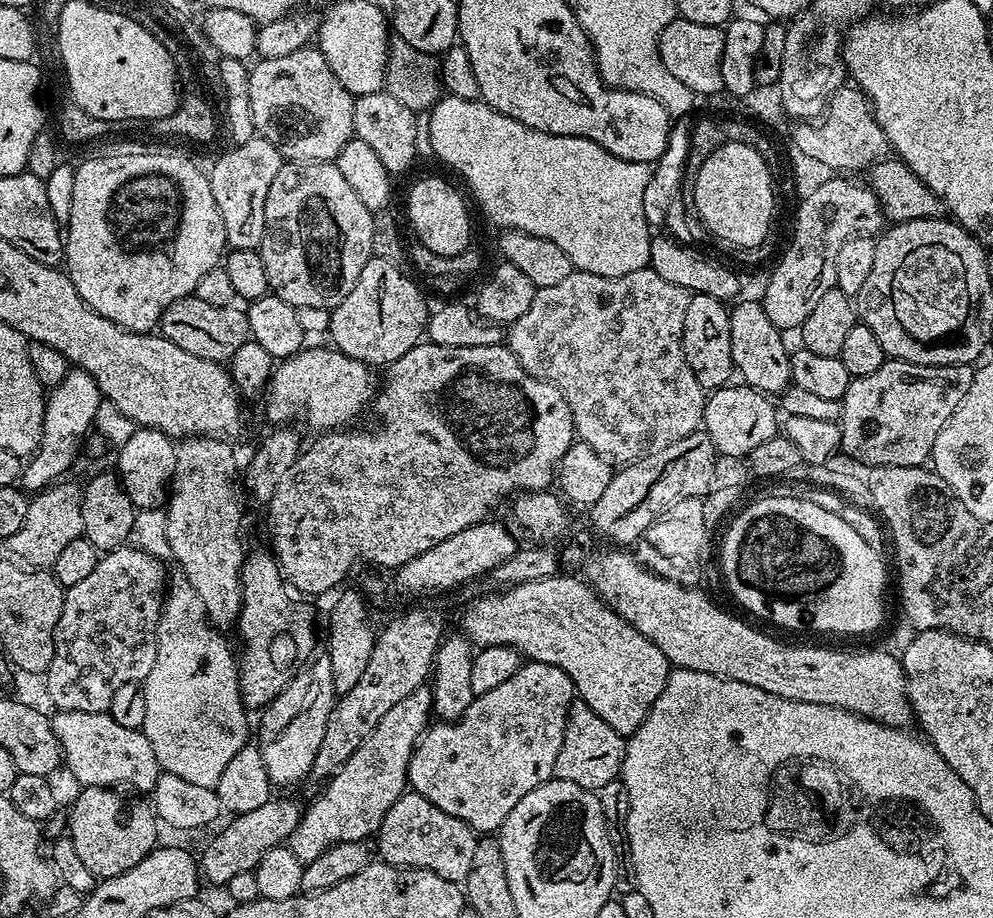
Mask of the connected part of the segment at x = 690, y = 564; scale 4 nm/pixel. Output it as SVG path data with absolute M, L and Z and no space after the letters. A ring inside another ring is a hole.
M682 498L682 502L674 502L670 510L666 510L648 529L640 535L634 545L634 555L644 567L655 576L667 580L677 580L679 584L699 585L700 567L704 564L704 547L708 544L710 531L702 520L703 499Z

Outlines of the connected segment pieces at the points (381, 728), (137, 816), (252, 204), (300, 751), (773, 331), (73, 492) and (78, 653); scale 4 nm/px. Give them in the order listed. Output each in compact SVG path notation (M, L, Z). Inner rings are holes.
M425 686L414 690L414 694L406 694L406 698L401 698L378 721L378 726L374 726L374 730L370 730L370 738L366 738L366 742L362 742L362 746L358 746L358 750L354 750L354 754L350 754L348 761L323 785L324 793L309 808L307 805L303 809L290 841L292 853L298 859L304 864L309 864L314 858L318 858L318 854L322 854L322 850L326 850L338 842L367 841L369 838L375 837L376 832L380 829L382 818L386 818L386 810L390 810L390 806L394 806L394 802L398 802L400 795L409 787L410 758L414 754L420 737L430 726L433 716L432 690L431 687Z
M112 788L79 789L76 801L68 812L67 839L74 842L74 850L82 857L86 870L90 870L100 880L126 874L130 866L138 866L146 854L157 847L156 828L158 821L151 803L127 800Z
M253 138L250 142L229 147L229 152L224 152L208 172L208 181L210 190L214 194L214 202L218 202L218 214L222 214L222 226L226 226L226 238L228 239L228 248L237 248L238 250L259 249L262 242L262 234L266 230L266 194L270 190L270 182L274 182L274 177L278 175L282 163L282 157L279 152L269 142Z
M320 654L309 660L303 669L296 673L296 677L269 702L268 707L259 713L258 747L262 754L262 762L266 765L266 774L270 774L273 785L296 784L303 776L307 777L311 773L314 758L318 758L318 746L322 746L322 737L326 735L326 722L330 718L330 710L335 706L337 699L330 674L330 658L326 654Z
M741 299L728 314L733 369L748 387L756 388L765 394L779 394L792 384L790 348L784 345L785 333L775 328L770 318L766 318L766 310L759 299L743 300Z
M57 482L45 488L43 492L35 493L27 501L24 522L6 541L6 547L13 552L9 553L17 561L28 566L51 566L54 558L62 554L62 550L69 542L74 542L74 538L83 536L81 485L64 483L68 482Z
M135 546L116 548L99 557L94 570L83 582L67 588L62 602L62 618L54 630L54 658L43 677L44 688L52 699L53 709L61 712L107 712L110 698L127 684L143 681L150 674L156 657L156 631L160 609L164 607L166 576L161 561L151 552Z

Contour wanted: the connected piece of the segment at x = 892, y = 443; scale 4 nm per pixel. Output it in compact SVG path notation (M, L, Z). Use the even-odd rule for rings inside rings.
M885 359L874 374L857 376L848 383L840 406L840 452L868 468L878 466L921 467L931 457L934 438L946 426L958 402L966 398L974 368L971 364L915 364L905 360Z

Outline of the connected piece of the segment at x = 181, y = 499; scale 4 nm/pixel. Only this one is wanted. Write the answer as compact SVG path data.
M190 436L179 441L177 452L177 468L174 470L171 489L168 493L166 503L166 538L168 539L168 552L176 559L179 571L194 586L194 594L202 598L202 606L206 606L208 621L217 630L224 628L235 629L240 618L240 603L242 602L242 590L240 589L240 567L244 565L246 548L240 545L240 504L236 501L236 488L238 492L238 468L236 472L236 456L227 439L214 436Z

